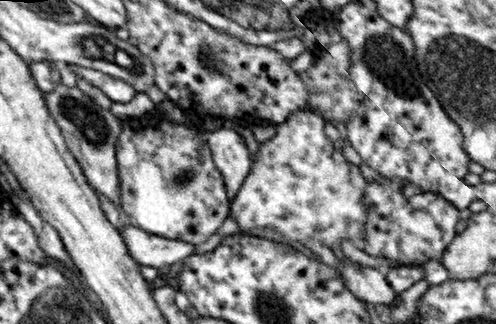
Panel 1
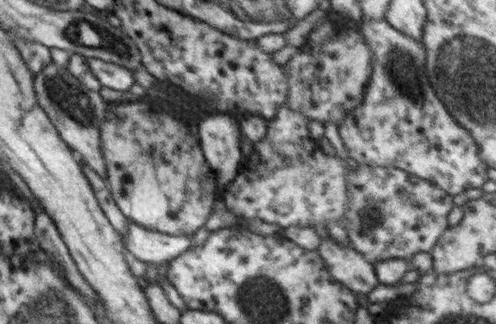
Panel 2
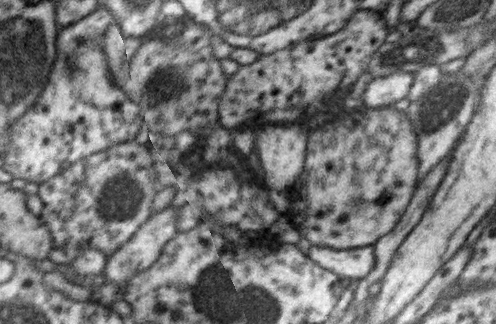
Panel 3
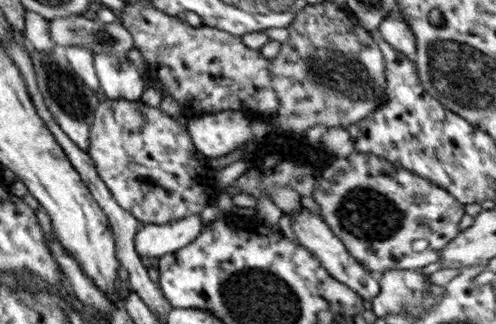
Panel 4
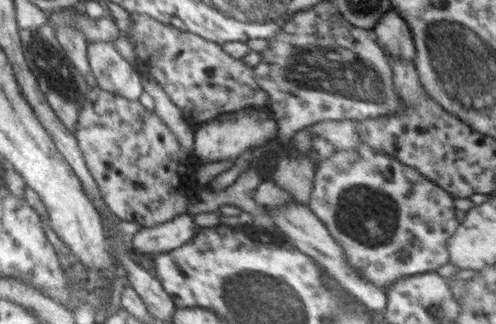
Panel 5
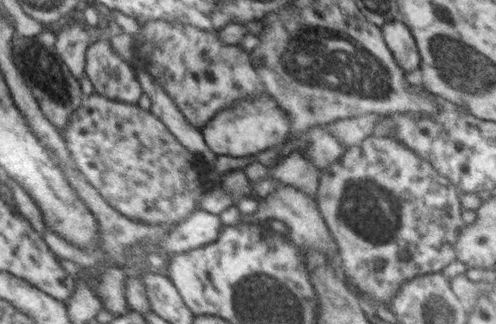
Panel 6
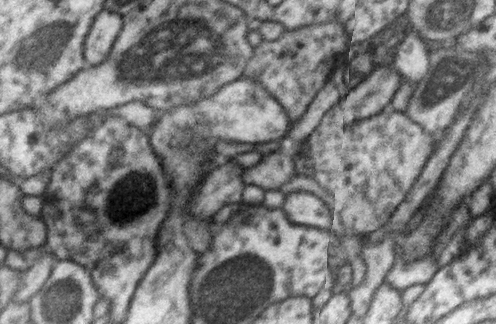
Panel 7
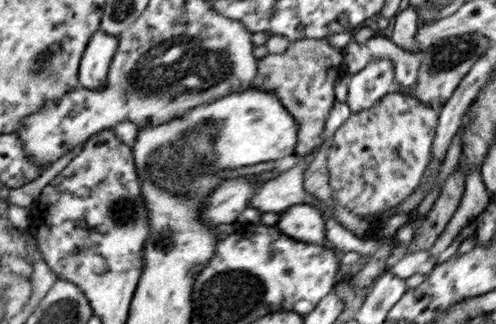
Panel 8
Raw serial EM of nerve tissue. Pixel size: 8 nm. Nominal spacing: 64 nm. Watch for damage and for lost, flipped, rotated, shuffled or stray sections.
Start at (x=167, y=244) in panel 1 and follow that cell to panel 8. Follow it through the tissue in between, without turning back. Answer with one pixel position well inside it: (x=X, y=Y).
(x=298, y=222)

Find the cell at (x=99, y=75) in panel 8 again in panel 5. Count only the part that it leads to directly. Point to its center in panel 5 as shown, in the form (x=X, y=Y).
(x=397, y=37)

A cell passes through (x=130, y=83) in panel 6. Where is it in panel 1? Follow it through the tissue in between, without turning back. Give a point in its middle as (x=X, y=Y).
(x=117, y=91)

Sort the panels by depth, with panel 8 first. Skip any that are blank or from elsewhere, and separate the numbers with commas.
8, 7, 6, 5, 4, 3, 2, 1

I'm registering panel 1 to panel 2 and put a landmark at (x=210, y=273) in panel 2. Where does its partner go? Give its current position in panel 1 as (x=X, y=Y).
(x=218, y=279)

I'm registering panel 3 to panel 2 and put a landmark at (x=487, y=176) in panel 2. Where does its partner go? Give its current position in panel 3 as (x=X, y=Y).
(x=7, y=166)

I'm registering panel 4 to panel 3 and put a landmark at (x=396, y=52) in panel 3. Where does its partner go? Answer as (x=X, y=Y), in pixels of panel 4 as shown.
(x=108, y=34)

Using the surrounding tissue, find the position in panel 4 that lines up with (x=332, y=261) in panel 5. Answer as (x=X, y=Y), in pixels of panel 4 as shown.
(x=329, y=256)

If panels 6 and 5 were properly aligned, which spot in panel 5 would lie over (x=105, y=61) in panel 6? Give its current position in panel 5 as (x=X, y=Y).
(x=108, y=57)

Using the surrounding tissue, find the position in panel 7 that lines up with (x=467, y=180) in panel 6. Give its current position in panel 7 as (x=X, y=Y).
(x=38, y=167)

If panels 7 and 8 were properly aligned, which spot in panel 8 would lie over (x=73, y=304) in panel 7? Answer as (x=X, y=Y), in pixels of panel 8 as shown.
(x=72, y=321)

